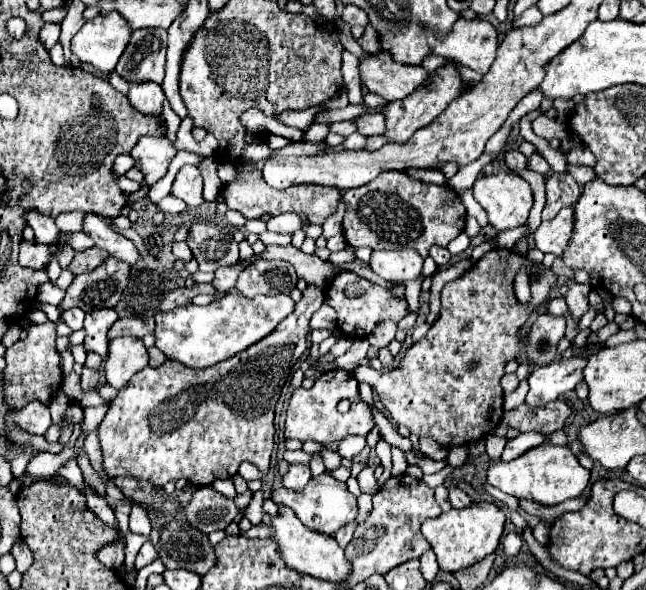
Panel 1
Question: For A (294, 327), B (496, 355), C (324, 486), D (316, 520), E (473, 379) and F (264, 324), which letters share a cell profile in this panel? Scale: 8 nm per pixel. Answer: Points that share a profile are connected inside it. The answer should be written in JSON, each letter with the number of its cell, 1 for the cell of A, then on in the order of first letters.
{"A":1,"B":2,"C":3,"D":3,"E":2,"F":4}

